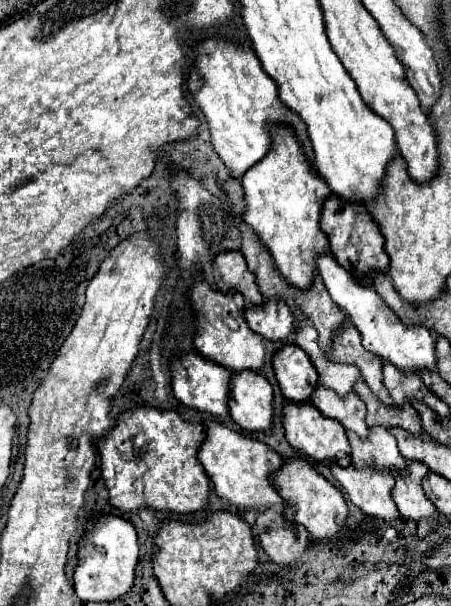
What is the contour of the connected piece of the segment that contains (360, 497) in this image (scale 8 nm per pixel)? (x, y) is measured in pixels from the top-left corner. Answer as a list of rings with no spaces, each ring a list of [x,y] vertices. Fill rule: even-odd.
[[[330,464],[330,470],[338,484],[346,490],[350,502],[360,508],[366,516],[382,518],[392,524],[400,518],[396,504],[392,502],[394,476],[378,472],[374,468],[356,470],[354,464],[348,468],[340,468],[338,464]]]

